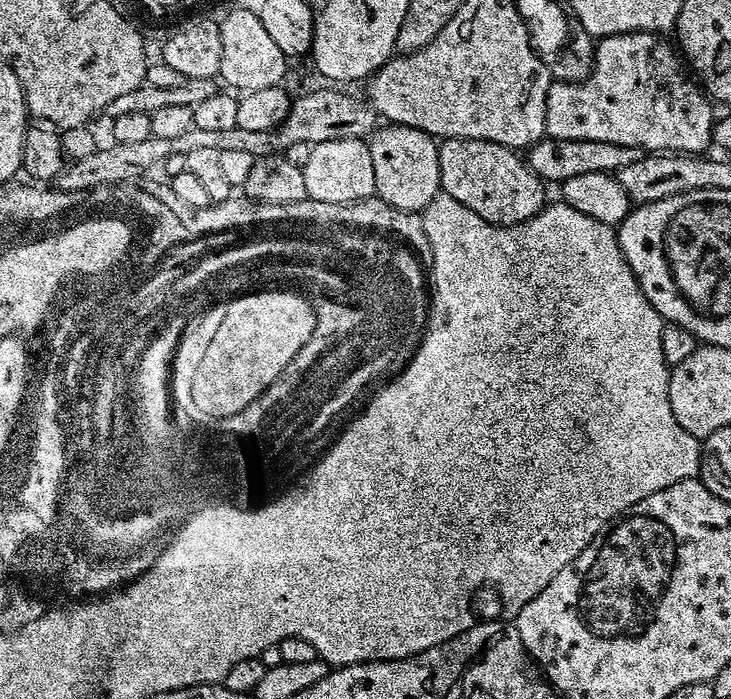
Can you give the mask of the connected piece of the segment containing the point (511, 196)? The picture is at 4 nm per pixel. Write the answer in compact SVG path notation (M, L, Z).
M440 140L438 144L438 166L440 167L440 186L443 195L462 202L478 218L491 224L521 224L534 214L538 214L546 203L544 197L545 181L529 166L527 159L519 151L485 140Z

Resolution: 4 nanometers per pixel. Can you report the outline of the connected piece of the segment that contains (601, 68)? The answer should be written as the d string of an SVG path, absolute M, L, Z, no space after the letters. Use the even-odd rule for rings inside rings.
M619 32L599 37L591 72L582 80L557 80L550 86L546 94L545 133L554 140L614 142L618 146L642 148L645 153L703 153L707 149L704 147L713 143L713 105L690 75L681 53L664 39L654 32Z

